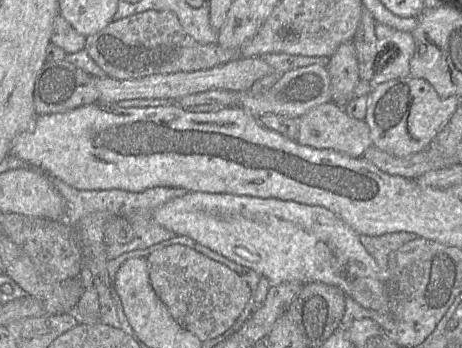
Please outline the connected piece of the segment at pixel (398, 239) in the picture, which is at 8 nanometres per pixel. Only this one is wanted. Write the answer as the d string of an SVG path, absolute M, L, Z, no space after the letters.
M409 232L386 233L378 236L360 235L362 245L374 259L380 278L385 283L389 280L389 254L415 238L417 236Z

